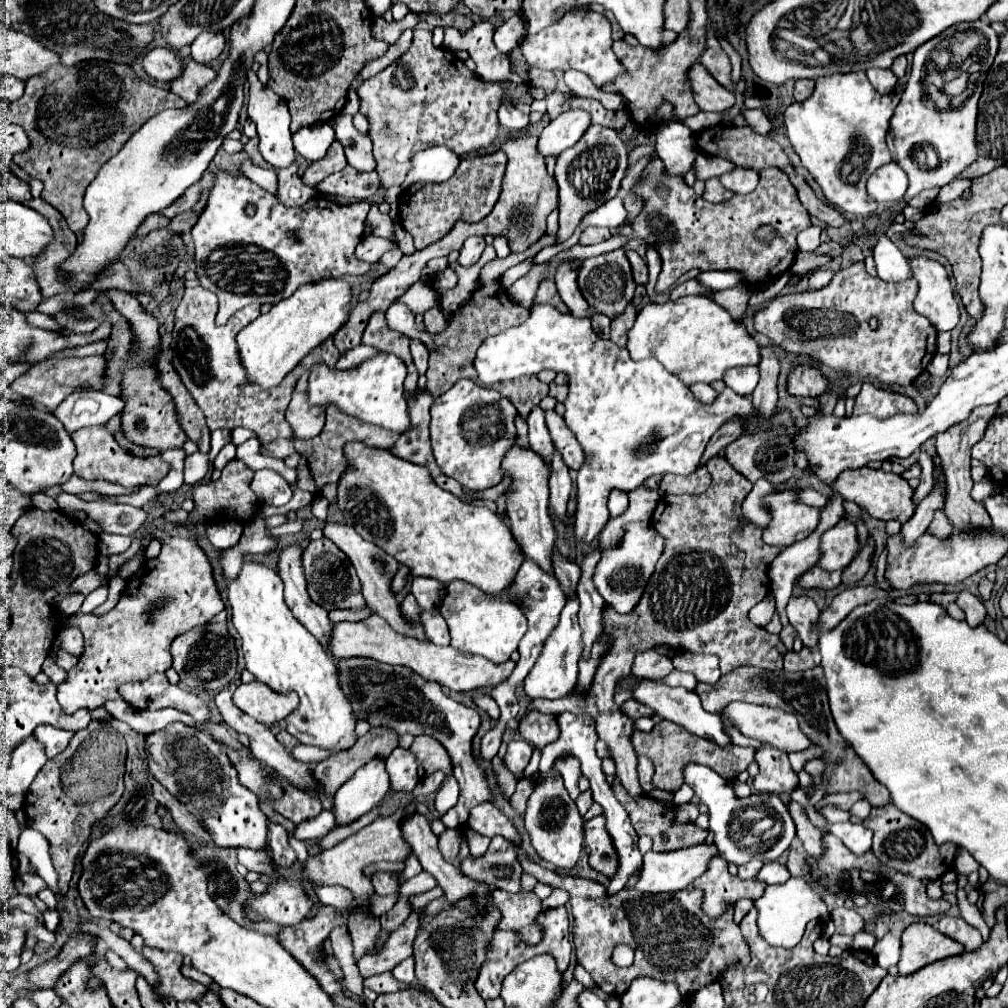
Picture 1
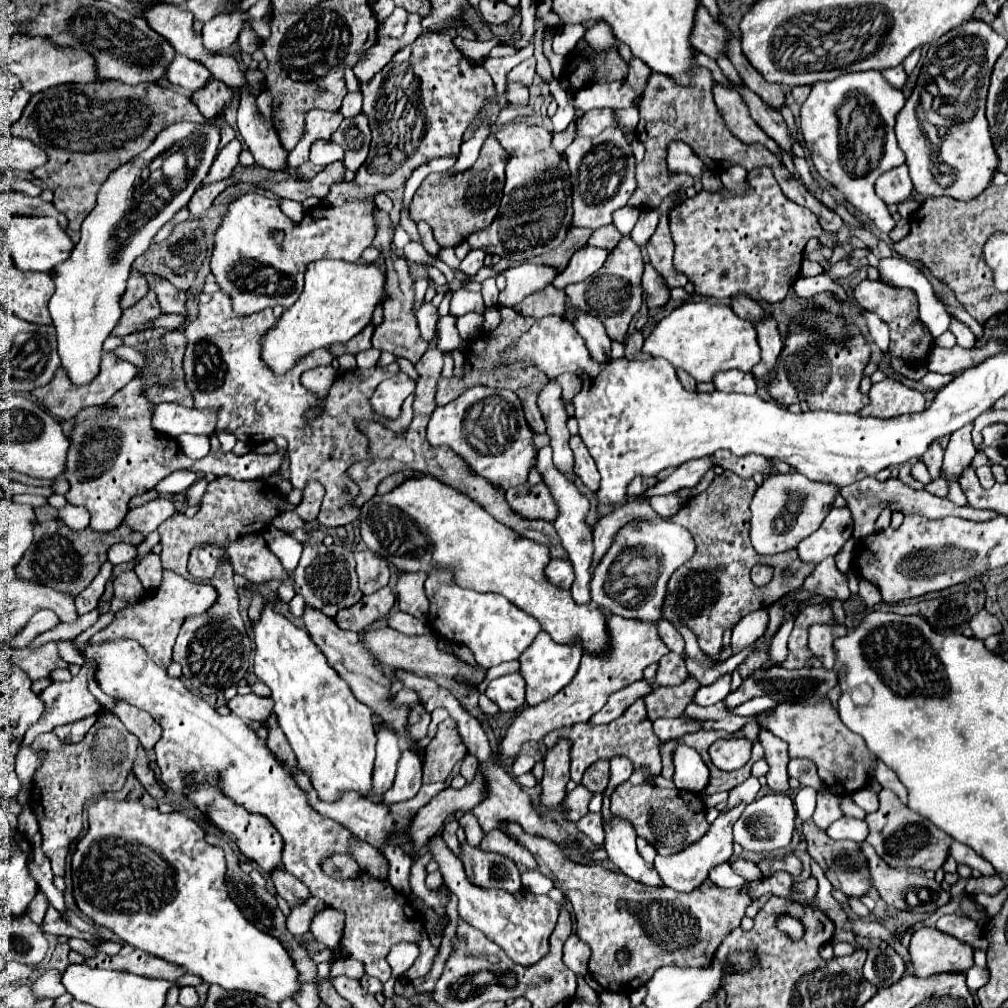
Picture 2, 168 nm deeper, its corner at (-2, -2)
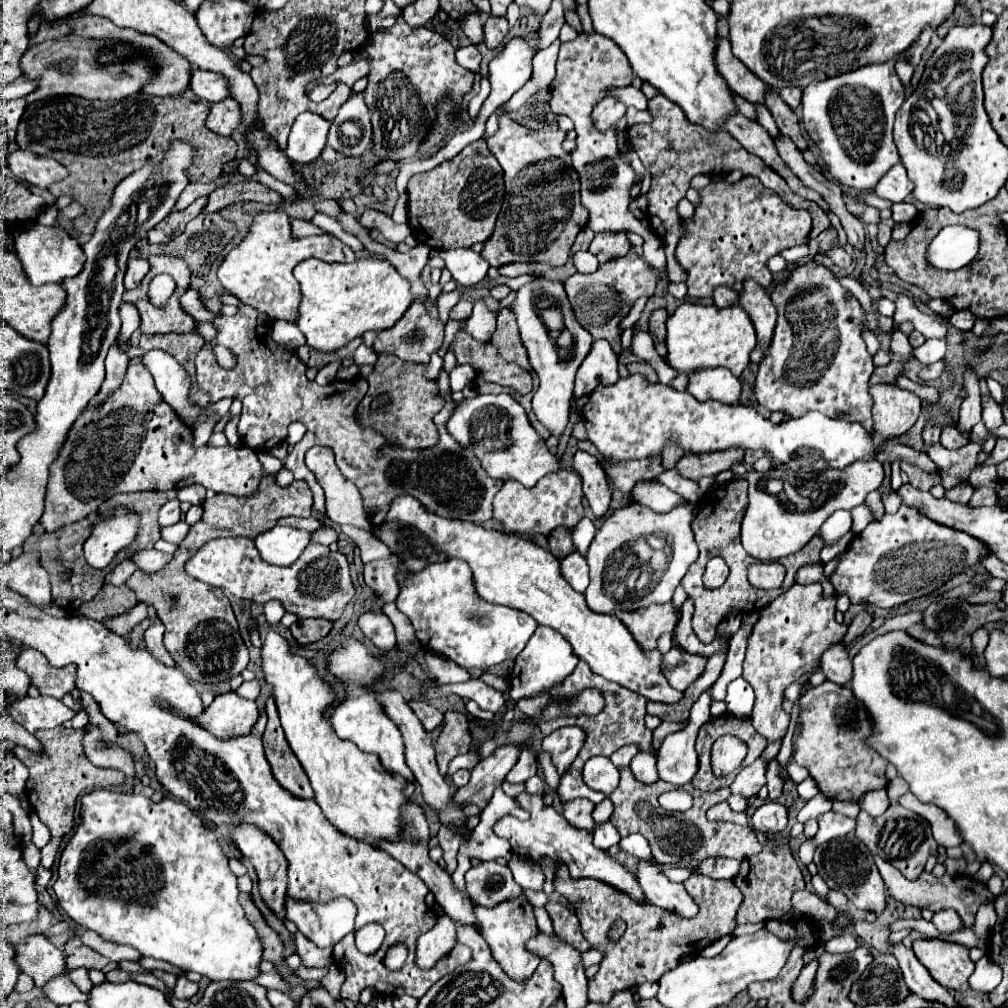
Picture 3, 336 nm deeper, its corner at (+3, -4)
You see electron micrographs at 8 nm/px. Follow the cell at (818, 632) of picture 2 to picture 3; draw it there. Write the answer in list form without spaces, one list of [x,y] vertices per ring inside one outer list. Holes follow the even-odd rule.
[[[844,643],[830,645],[822,655],[822,673],[826,679],[842,685],[852,677],[852,661],[848,659],[848,649]]]

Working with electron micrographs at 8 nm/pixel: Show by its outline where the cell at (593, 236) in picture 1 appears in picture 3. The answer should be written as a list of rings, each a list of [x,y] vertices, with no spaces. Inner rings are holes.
[[[614,231],[596,233],[596,237],[590,243],[590,253],[594,253],[600,263],[606,263],[614,257],[622,257],[622,253],[626,253],[628,249],[630,243],[626,239],[626,233],[614,233]]]

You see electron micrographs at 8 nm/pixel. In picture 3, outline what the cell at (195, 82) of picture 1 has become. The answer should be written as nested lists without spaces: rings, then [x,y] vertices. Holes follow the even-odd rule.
[[[224,99],[218,103],[210,103],[210,113],[206,119],[206,127],[220,133],[220,135],[232,135],[234,129],[238,129],[240,113],[238,103],[234,99]]]

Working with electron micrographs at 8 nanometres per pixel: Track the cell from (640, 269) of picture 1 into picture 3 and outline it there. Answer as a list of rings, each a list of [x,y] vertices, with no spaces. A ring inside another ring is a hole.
[[[654,309],[652,315],[650,315],[650,329],[648,333],[652,335],[654,339],[654,345],[656,345],[656,351],[660,353],[660,357],[666,355],[666,345],[664,345],[664,337],[666,337],[666,309]]]

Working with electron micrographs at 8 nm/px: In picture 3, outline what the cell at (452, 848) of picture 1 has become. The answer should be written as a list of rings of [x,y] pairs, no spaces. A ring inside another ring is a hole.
[[[482,861],[480,865],[468,869],[466,891],[474,903],[490,907],[498,901],[518,897],[522,887],[512,879],[512,873],[506,865],[496,861]]]

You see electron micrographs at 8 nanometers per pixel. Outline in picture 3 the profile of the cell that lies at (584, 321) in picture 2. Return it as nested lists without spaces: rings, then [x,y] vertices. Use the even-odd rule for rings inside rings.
[[[594,339],[592,349],[588,351],[586,359],[582,361],[578,373],[576,373],[576,387],[574,387],[574,397],[572,397],[572,413],[570,413],[570,425],[566,429],[566,437],[559,441],[556,455],[561,457],[564,453],[572,425],[580,419],[580,413],[574,409],[574,401],[578,397],[588,395],[596,385],[610,385],[618,381],[618,355],[612,351],[610,343],[606,339]]]

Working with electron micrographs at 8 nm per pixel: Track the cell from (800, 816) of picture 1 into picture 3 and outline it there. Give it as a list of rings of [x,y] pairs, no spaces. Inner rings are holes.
[[[852,833],[842,839],[834,839],[834,841],[818,845],[814,851],[814,863],[818,867],[818,875],[828,883],[830,889],[842,891],[858,909],[882,913],[882,909],[886,907],[884,881],[874,865],[872,853]]]

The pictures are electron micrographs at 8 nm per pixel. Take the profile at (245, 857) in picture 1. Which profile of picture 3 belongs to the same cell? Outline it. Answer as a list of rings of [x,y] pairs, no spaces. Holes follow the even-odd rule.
[[[286,895],[284,911],[286,919],[294,921],[296,927],[322,949],[332,949],[346,933],[354,931],[356,909],[346,897],[336,897],[328,903],[308,903]]]

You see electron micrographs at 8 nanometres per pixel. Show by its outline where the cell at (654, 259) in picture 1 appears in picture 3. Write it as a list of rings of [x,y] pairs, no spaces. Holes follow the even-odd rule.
[[[658,93],[656,97],[652,97],[648,101],[648,113],[652,115],[652,123],[640,123],[640,125],[632,125],[628,129],[628,137],[630,143],[634,145],[642,165],[648,169],[652,181],[650,181],[650,189],[648,189],[648,219],[652,229],[656,231],[656,235],[660,237],[664,249],[666,249],[666,271],[668,271],[668,279],[672,283],[680,283],[686,281],[686,271],[678,265],[676,257],[674,257],[674,249],[680,237],[680,229],[678,229],[678,221],[680,215],[676,211],[678,201],[686,195],[686,191],[690,188],[690,179],[698,173],[708,173],[708,175],[724,175],[728,171],[740,169],[744,175],[754,175],[758,177],[766,187],[770,187],[774,193],[780,195],[782,201],[786,201],[790,207],[800,207],[806,209],[812,215],[812,233],[810,237],[820,235],[824,229],[830,227],[830,221],[826,217],[826,213],[808,199],[798,197],[796,193],[790,191],[790,187],[786,185],[786,181],[774,173],[774,169],[770,169],[768,165],[762,163],[760,157],[748,153],[744,147],[740,147],[736,143],[736,139],[724,131],[722,127],[718,131],[708,131],[702,125],[694,125],[690,121],[686,121],[686,115],[682,113],[682,109],[670,101],[668,97],[664,97],[662,93]],[[718,149],[718,151],[716,151]]]

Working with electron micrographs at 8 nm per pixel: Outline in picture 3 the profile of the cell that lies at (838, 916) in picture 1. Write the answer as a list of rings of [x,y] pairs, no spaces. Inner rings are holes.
[[[896,943],[894,949],[892,949],[892,955],[898,959],[898,965],[902,969],[902,975],[904,975],[904,981],[908,985],[908,989],[924,999],[930,999],[930,1001],[942,1001],[944,1005],[948,1007],[954,1007],[956,1001],[954,1001],[954,995],[950,989],[938,985],[928,969],[924,969],[920,965],[920,961],[916,959],[914,951],[904,947],[904,943]]]

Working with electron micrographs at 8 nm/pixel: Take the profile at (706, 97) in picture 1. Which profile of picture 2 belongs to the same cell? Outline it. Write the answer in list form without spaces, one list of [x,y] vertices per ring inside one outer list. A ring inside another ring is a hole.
[[[715,85],[713,89],[713,95],[715,95],[715,103],[717,103],[717,109],[721,113],[721,117],[725,119],[729,131],[743,143],[763,143],[771,149],[771,153],[775,153],[781,163],[783,163],[783,157],[781,157],[781,149],[779,145],[767,137],[767,133],[751,119],[749,115],[749,107],[745,105],[743,97],[739,95],[737,89],[725,89],[721,85]]]

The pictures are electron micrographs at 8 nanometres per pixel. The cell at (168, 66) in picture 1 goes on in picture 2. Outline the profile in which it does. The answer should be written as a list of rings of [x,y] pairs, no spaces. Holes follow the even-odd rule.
[[[177,55],[167,69],[167,79],[173,85],[179,85],[179,87],[195,93],[195,91],[203,89],[213,77],[211,77],[211,73],[207,71],[205,65],[201,65],[197,61],[191,61],[183,55]]]

